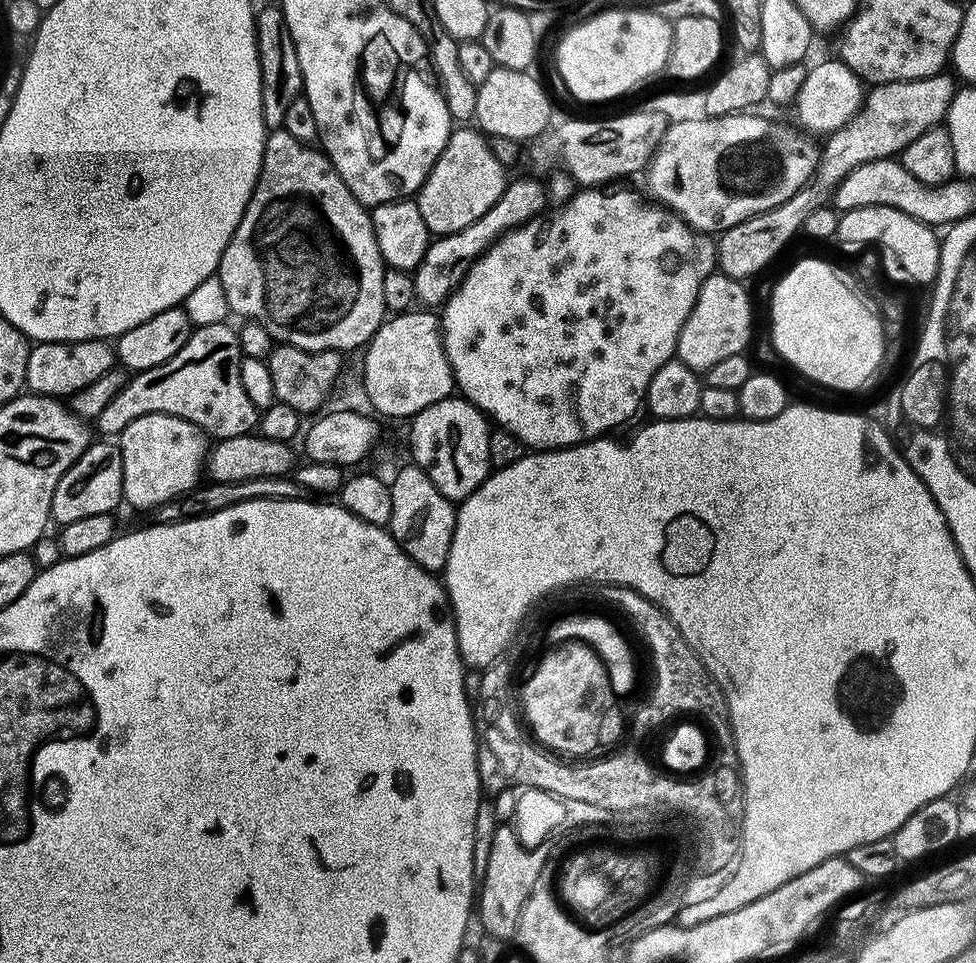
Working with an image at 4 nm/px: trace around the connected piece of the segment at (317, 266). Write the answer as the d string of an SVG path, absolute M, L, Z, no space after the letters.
M283 130L269 131L266 138L262 170L258 174L256 189L252 191L252 197L248 203L248 208L258 208L258 206L262 208L258 216L251 217L247 213L244 215L244 224L252 226L252 229L247 232L247 227L241 226L233 234L232 241L228 243L220 259L218 275L222 282L222 290L226 290L229 313L236 315L237 312L238 315L245 316L248 320L257 320L273 336L273 341L298 346L302 350L311 352L334 350L341 354L348 354L351 348L363 349L386 319L384 295L382 294L382 278L386 265L378 250L378 238L374 238L374 226L369 209L360 204L358 198L354 198L354 194L350 194L350 186L346 186L346 182L342 182L338 170L334 170L334 166L319 147L298 142L294 138L294 134Z

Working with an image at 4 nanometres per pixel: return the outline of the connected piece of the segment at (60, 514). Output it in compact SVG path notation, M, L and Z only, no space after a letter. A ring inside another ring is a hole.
M93 442L86 451L62 474L58 490L54 490L51 519L63 526L78 522L78 518L90 518L94 514L115 513L124 499L122 490L122 454L112 442Z

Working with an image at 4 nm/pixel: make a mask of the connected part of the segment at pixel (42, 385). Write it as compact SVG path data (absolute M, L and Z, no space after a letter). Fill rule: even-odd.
M45 340L37 343L28 353L24 383L29 393L70 398L78 390L104 380L112 364L116 363L113 345L108 340Z

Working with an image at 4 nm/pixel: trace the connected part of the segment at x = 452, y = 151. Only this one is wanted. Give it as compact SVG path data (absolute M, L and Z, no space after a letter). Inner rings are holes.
M460 126L453 129L448 144L443 148L440 155L438 165L438 176L440 172L440 200L444 204L480 204L479 206L487 206L496 202L504 191L504 185L502 185L504 167L497 156L493 154L489 139L480 136L475 127L472 127L473 129L468 127L472 126Z

